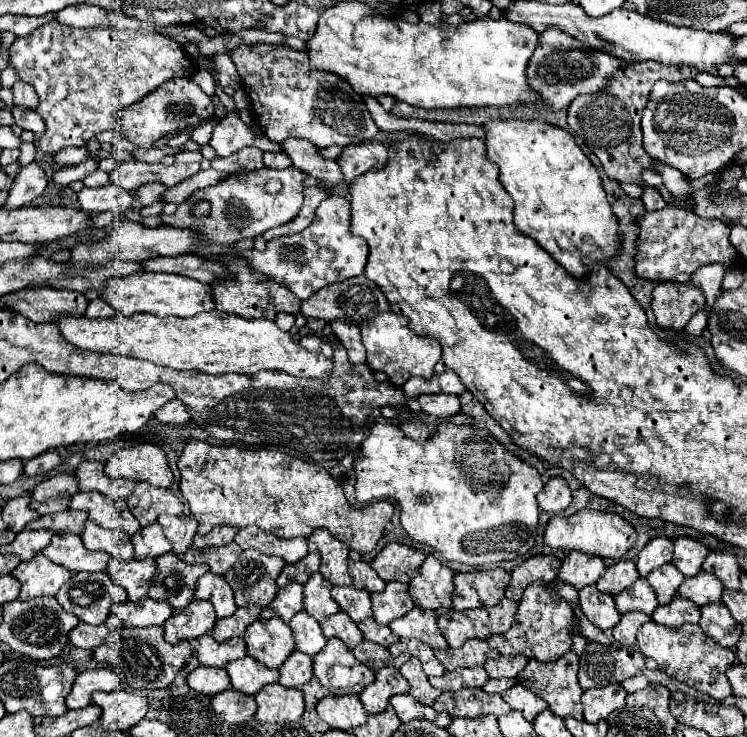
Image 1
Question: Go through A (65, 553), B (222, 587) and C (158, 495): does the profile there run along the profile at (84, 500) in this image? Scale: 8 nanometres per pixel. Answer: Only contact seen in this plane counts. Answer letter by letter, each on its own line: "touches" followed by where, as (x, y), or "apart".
A: apart
B: apart
C: touches (132, 514)

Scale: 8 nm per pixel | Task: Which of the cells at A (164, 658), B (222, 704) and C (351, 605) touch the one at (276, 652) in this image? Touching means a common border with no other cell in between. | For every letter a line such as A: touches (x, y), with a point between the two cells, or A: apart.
A: apart
B: apart
C: apart

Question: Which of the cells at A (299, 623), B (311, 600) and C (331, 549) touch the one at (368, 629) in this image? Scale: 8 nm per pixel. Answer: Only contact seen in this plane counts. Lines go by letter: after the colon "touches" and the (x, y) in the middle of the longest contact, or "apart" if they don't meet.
A: apart
B: apart
C: apart

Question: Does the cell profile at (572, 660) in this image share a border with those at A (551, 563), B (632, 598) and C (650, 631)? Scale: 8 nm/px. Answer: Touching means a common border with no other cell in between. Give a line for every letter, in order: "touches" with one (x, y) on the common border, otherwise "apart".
A: apart
B: apart
C: apart

